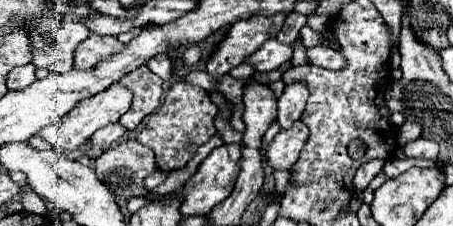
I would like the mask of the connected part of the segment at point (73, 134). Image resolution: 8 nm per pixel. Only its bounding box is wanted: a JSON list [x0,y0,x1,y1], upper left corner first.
[40,84,132,150]

